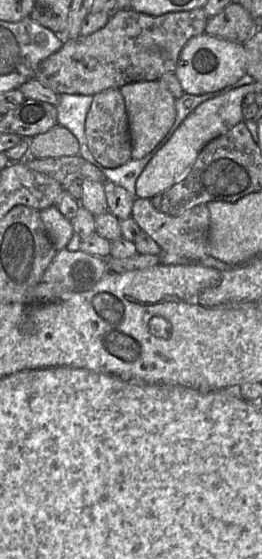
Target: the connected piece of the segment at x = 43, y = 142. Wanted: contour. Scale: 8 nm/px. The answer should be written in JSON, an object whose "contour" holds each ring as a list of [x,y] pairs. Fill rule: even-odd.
{"contour":[[[57,124],[49,131],[36,135],[30,141],[29,158],[52,158],[78,155],[80,146],[75,135]]]}

